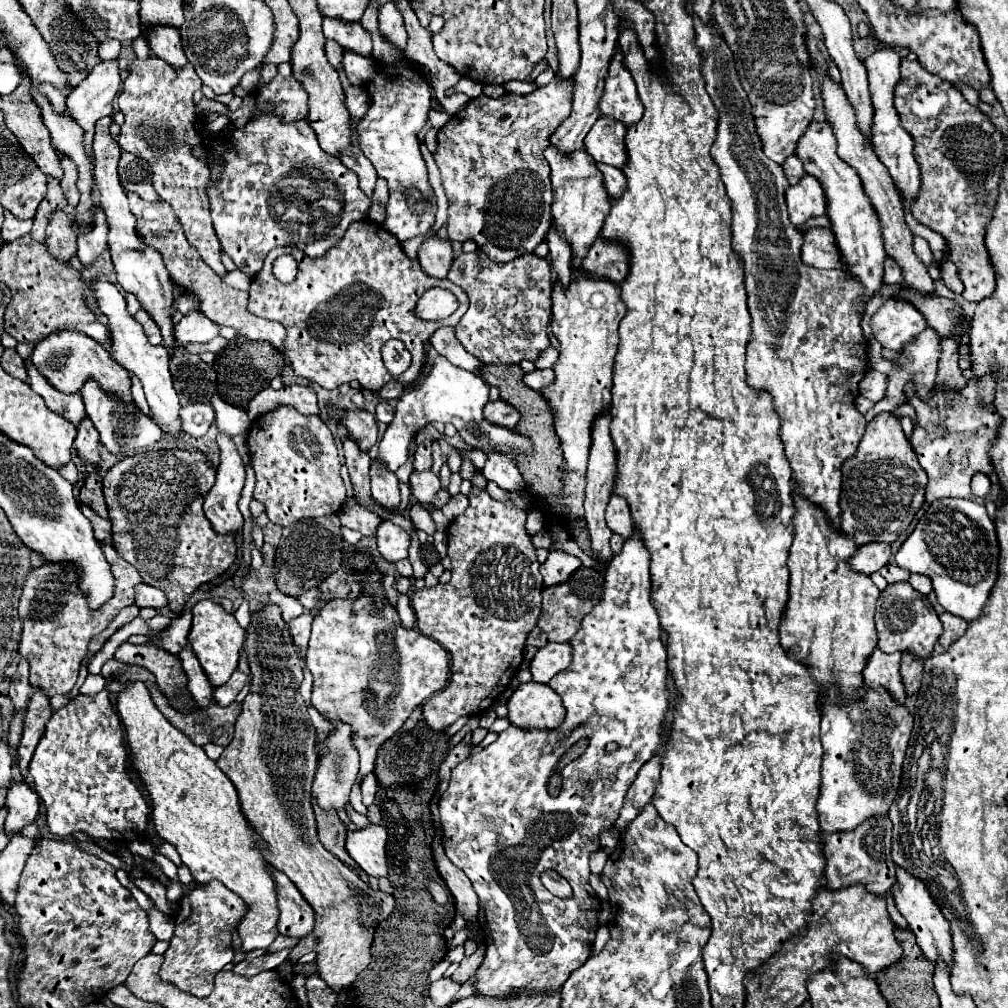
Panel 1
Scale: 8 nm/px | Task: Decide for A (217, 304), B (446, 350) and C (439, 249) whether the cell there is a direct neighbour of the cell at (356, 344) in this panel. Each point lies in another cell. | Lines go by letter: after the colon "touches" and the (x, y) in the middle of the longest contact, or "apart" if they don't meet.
A: touches (267, 319)
B: touches (438, 329)
C: touches (426, 273)

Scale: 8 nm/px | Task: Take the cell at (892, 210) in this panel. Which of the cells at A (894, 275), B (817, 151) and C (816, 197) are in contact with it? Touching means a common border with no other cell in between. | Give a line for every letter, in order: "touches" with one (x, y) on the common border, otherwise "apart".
A: touches (899, 267)
B: touches (863, 188)
C: apart

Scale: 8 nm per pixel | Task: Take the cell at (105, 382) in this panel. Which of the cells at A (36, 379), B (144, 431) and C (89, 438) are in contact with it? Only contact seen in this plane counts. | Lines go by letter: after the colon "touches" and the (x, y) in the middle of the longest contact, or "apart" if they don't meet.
A: touches (48, 382)
B: touches (103, 392)
C: apart

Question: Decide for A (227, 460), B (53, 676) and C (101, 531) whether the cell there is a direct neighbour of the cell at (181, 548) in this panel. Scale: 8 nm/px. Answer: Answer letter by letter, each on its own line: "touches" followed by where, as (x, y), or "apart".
A: touches (205, 514)
B: touches (127, 561)
C: touches (111, 529)

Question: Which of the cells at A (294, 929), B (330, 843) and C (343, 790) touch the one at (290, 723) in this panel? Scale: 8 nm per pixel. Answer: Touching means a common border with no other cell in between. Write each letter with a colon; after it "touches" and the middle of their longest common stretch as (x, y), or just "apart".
A: touches (302, 896)
B: touches (323, 844)
C: touches (314, 775)

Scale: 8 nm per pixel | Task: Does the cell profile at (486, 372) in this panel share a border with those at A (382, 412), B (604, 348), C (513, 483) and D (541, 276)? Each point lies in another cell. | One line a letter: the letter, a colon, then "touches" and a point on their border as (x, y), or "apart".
A: apart
B: touches (560, 448)
C: touches (521, 452)
D: touches (501, 364)

